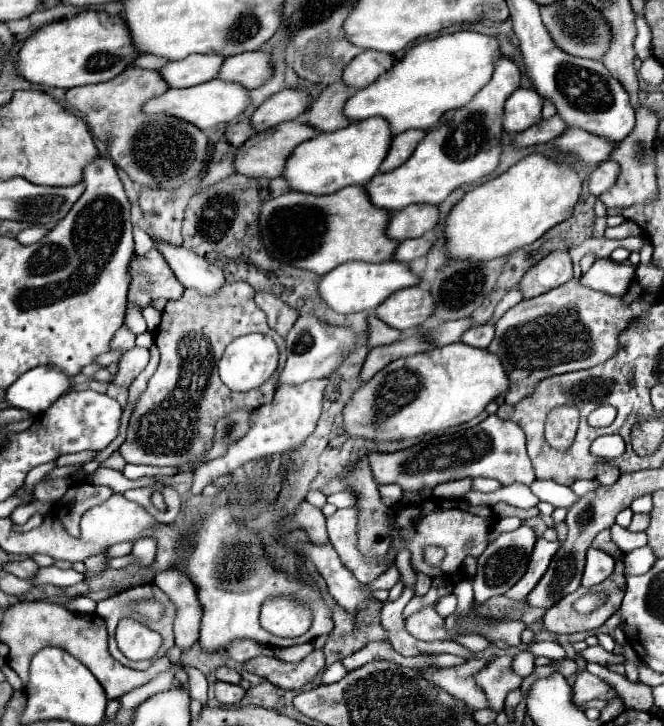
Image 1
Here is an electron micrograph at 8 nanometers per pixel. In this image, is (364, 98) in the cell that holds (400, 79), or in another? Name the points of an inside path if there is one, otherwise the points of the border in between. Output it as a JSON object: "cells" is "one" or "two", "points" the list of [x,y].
{"cells":"one","points":[[380,94]]}

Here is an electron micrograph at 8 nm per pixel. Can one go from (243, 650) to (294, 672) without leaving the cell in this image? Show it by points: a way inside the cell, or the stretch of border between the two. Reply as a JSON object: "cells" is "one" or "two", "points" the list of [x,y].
{"cells":"two","points":[[245,663],[249,661],[249,659],[260,656],[277,658]]}

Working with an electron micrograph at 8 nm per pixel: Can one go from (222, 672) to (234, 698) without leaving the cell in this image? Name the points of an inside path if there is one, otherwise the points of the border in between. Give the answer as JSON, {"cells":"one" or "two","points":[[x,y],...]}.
{"cells":"two","points":[[217,681],[239,684]]}

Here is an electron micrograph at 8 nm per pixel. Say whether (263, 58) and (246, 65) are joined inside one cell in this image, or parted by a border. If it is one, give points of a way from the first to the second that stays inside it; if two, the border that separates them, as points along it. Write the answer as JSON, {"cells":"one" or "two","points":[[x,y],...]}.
{"cells":"one","points":[[254,63]]}

